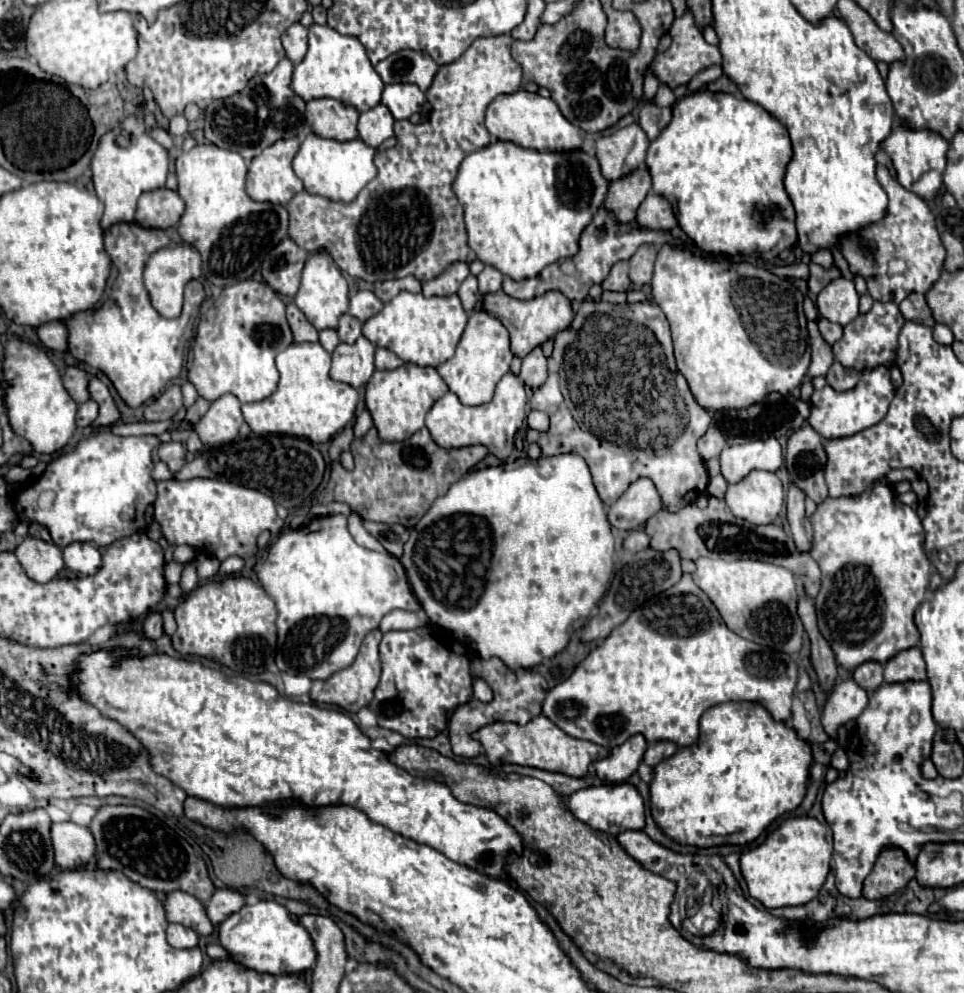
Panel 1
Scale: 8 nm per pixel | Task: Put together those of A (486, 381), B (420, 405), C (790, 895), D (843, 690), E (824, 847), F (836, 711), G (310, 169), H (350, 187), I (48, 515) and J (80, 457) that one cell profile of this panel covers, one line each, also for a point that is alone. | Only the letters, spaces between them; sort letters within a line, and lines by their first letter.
A
B
C E
D F
G H
I J

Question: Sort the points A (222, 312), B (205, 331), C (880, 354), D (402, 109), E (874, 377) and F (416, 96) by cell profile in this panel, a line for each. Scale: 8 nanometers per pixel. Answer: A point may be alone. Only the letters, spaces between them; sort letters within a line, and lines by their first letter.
A B
C
D F
E

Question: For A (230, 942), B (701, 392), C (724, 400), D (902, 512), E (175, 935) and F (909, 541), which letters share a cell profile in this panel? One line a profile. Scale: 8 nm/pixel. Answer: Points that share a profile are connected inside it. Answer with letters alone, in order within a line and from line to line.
A
B C
D F
E

